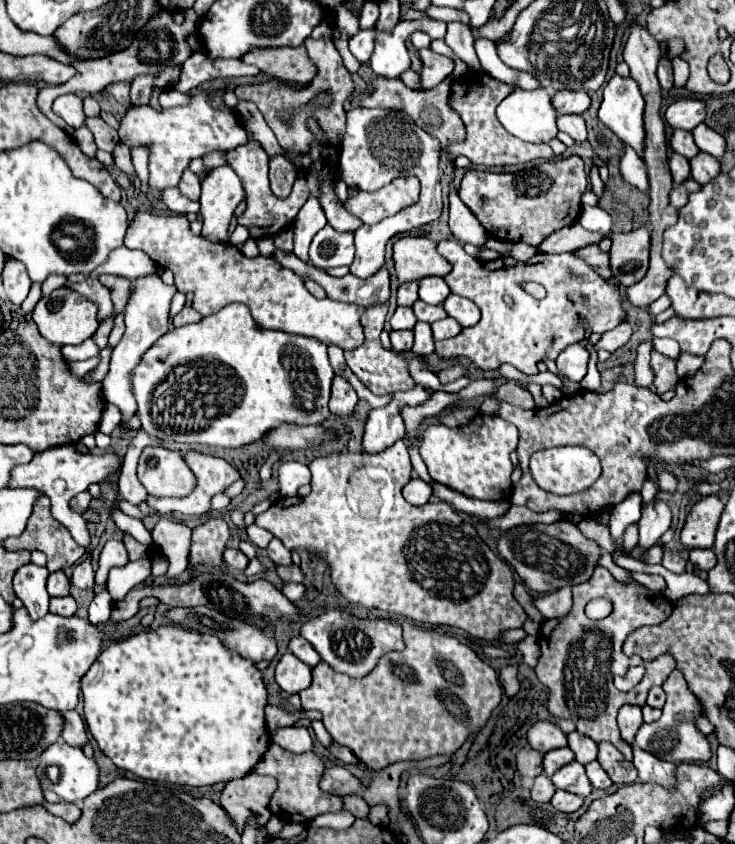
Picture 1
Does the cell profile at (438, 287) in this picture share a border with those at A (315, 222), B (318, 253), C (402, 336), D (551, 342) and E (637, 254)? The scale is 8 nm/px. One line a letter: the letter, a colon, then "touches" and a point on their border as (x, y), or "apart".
A: apart
B: apart
C: apart
D: touches (446, 284)
E: apart

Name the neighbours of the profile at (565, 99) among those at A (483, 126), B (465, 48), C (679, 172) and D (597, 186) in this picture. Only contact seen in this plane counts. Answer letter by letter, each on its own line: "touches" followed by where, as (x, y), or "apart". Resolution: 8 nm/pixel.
A: apart
B: apart
C: apart
D: apart

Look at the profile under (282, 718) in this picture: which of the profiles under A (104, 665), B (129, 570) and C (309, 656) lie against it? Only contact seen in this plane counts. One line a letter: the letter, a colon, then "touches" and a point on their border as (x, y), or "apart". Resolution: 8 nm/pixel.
A: touches (264, 720)
B: apart
C: apart

